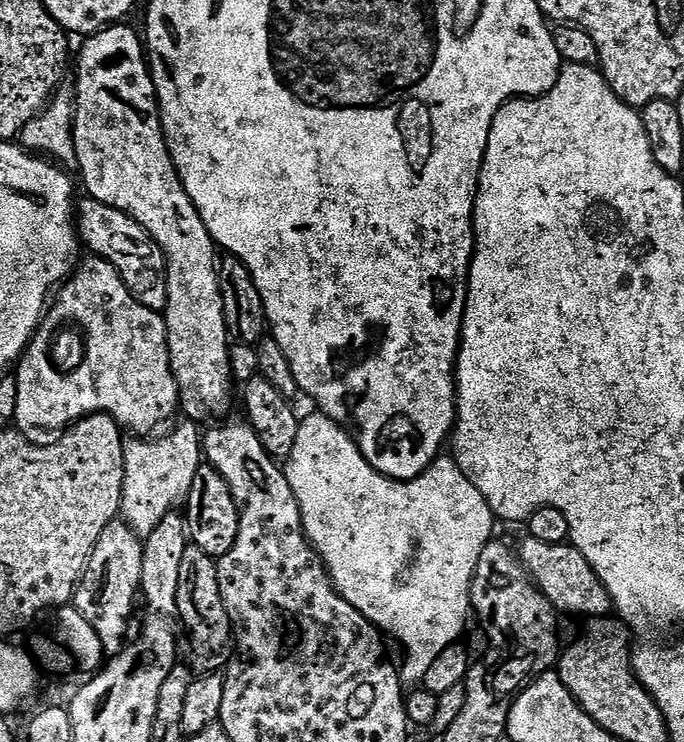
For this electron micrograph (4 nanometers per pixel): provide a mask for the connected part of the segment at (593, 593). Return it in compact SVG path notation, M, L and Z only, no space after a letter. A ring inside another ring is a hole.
M524 538L518 547L518 556L522 561L527 573L532 578L533 584L547 597L548 601L556 607L557 613L569 612L572 616L592 616L588 618L604 618L613 611L612 596L606 590L604 583L598 578L594 566L586 562L586 558L571 543L551 545L548 542L540 542L531 538Z

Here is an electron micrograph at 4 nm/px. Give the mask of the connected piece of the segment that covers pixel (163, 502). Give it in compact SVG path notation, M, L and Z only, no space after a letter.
M183 423L169 436L125 439L120 516L141 538L151 534L162 519L175 513L187 501L194 476L202 463L201 429L196 429L199 427L195 423Z

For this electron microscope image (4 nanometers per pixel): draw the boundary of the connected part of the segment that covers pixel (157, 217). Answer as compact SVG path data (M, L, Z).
M121 22L112 24L109 28L103 28L100 32L94 32L91 36L83 41L84 44L80 48L80 61L75 61L74 72L76 68L76 84L74 83L74 115L72 118L72 141L76 147L76 162L75 167L80 168L80 176L84 179L84 188L89 197L98 202L102 202L106 206L110 206L114 210L122 210L128 215L134 217L148 233L156 239L156 245L164 251L164 258L168 262L168 305L165 306L162 313L166 322L166 330L168 331L168 349L170 350L170 366L172 373L176 379L176 388L178 389L178 404L184 407L184 412L189 421L201 422L208 416L208 412L212 416L220 416L216 418L224 418L228 411L232 408L232 386L234 387L234 379L231 372L231 360L228 357L230 347L230 337L228 334L228 323L224 317L224 299L222 298L222 290L220 289L220 269L218 267L218 245L212 239L210 230L206 226L206 222L202 222L202 218L198 214L198 210L194 206L194 202L190 198L190 194L186 194L186 190L180 181L180 175L176 172L174 162L170 158L170 150L168 143L164 137L164 129L160 127L160 109L156 102L156 87L152 81L152 74L148 67L146 59L146 48L142 43L142 36L135 32L132 28L127 28L127 23Z

